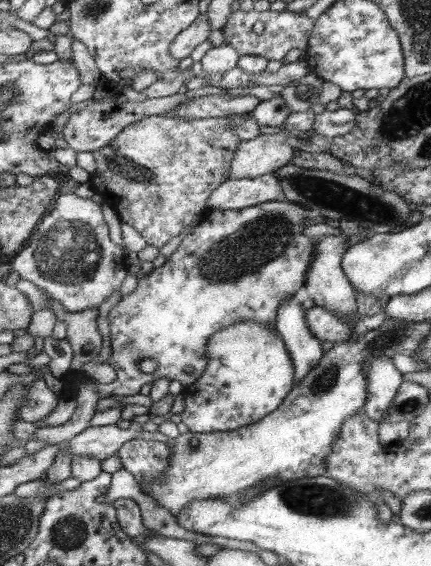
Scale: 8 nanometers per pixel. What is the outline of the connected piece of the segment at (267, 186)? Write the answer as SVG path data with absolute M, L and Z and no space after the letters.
M275 173L255 179L227 179L208 201L208 210L242 210L267 201L285 199L283 189Z

